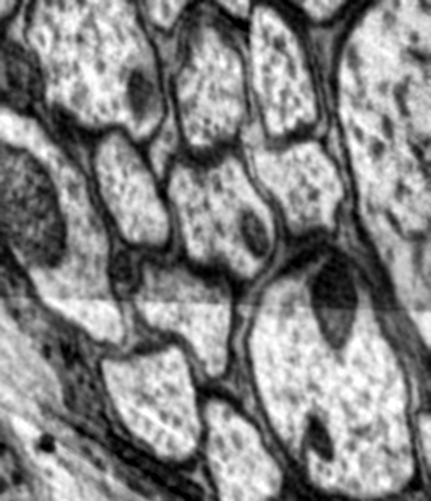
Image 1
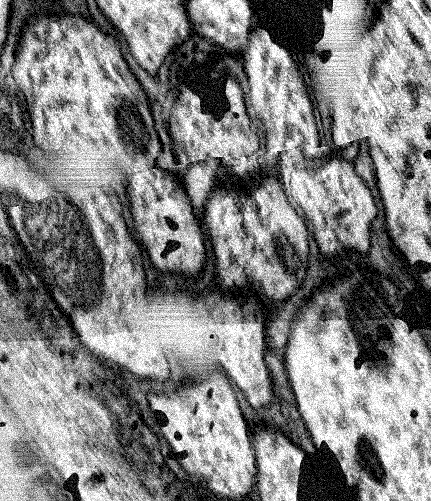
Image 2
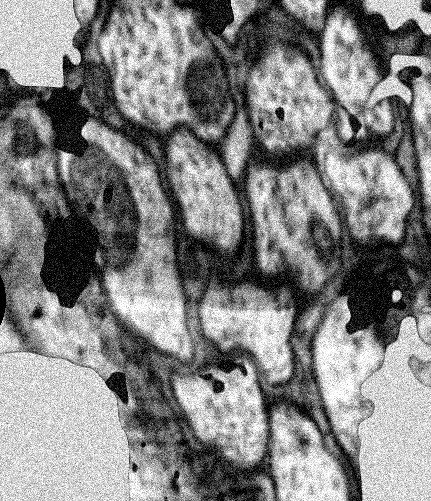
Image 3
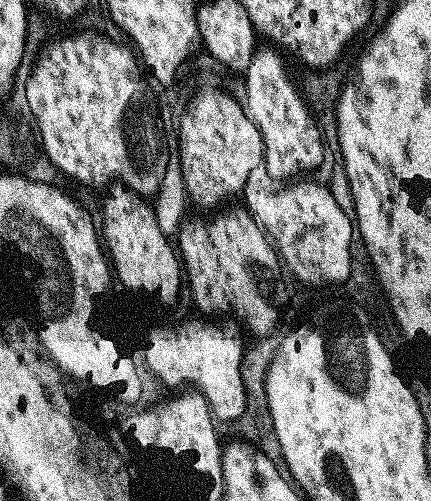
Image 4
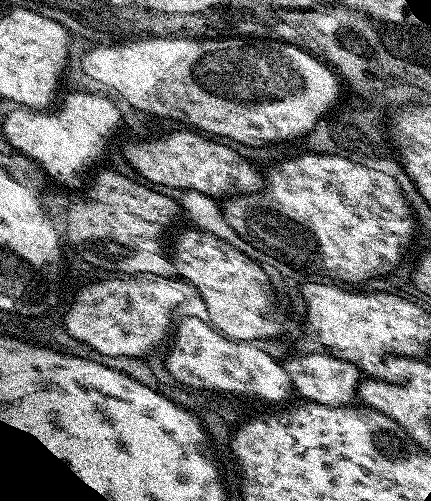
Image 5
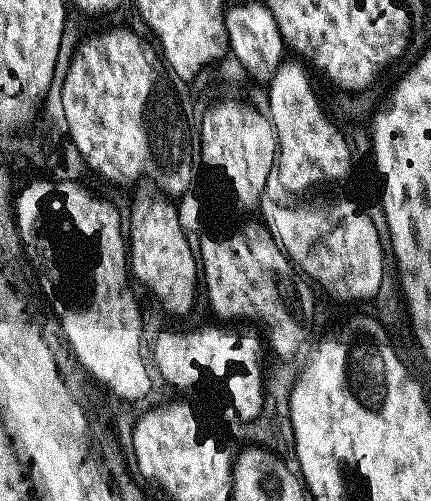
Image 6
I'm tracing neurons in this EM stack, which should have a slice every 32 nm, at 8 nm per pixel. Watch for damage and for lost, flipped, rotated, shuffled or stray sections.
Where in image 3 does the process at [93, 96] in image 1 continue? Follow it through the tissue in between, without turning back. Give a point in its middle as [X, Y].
[148, 46]

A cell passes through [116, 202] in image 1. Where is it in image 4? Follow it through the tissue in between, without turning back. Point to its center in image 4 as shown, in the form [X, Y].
[143, 259]

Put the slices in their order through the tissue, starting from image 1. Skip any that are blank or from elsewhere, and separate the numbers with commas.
1, 2, 3, 4, 5, 6

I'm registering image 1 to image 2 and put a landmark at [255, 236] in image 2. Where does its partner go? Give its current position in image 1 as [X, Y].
[218, 215]

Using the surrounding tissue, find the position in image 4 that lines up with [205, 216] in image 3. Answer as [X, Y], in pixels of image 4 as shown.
[142, 269]

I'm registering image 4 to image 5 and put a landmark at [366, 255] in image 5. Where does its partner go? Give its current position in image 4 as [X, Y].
[99, 63]

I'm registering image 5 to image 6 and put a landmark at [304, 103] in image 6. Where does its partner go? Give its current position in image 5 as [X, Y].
[247, 381]

